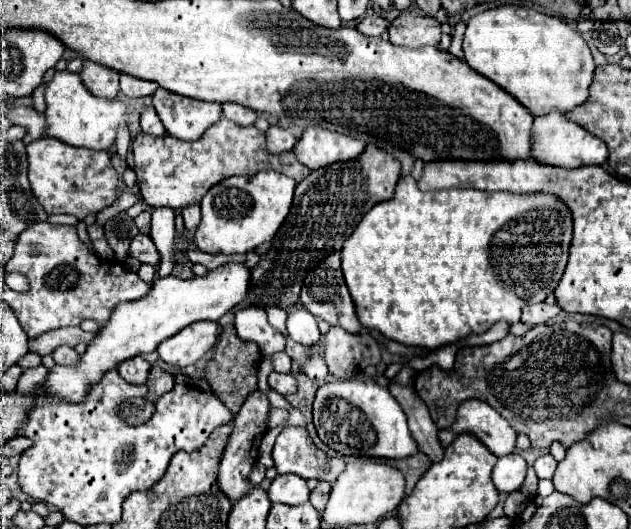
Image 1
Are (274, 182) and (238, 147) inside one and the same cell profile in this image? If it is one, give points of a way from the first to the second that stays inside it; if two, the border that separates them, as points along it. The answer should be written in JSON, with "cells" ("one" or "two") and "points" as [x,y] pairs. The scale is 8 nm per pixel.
{"cells":"two","points":[[200,204],[203,196],[215,184],[233,176],[253,177],[257,172],[274,170],[289,176],[296,183]]}

